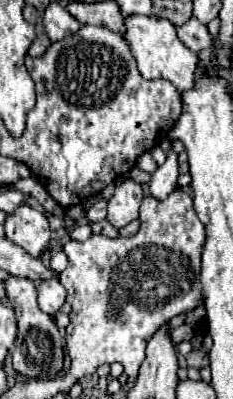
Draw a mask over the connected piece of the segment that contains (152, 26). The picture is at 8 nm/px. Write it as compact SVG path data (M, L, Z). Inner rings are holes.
M127 16L125 18L125 34L123 38L129 42L137 68L147 80L169 80L179 94L191 90L195 86L195 74L199 68L199 54L189 50L175 32L175 26L167 20L159 20L153 16Z

